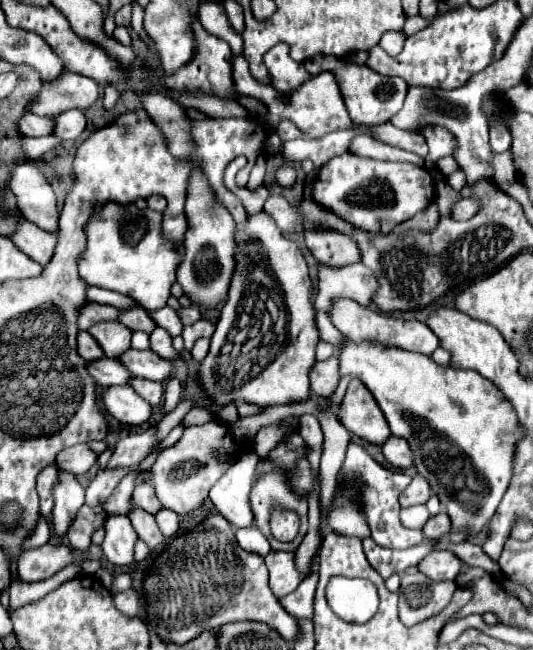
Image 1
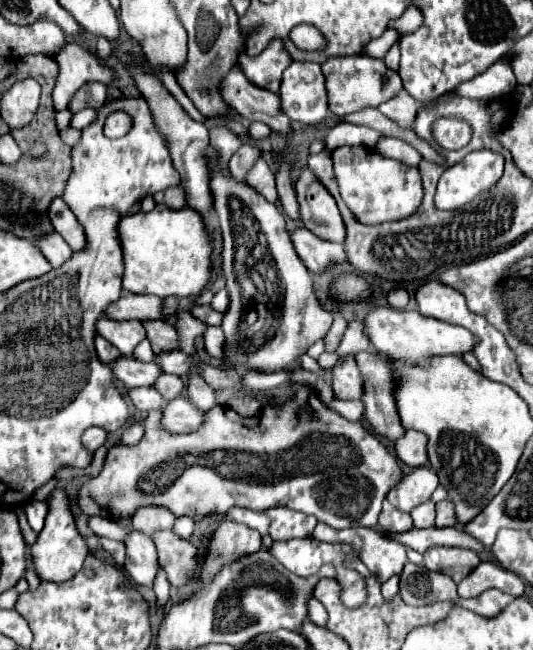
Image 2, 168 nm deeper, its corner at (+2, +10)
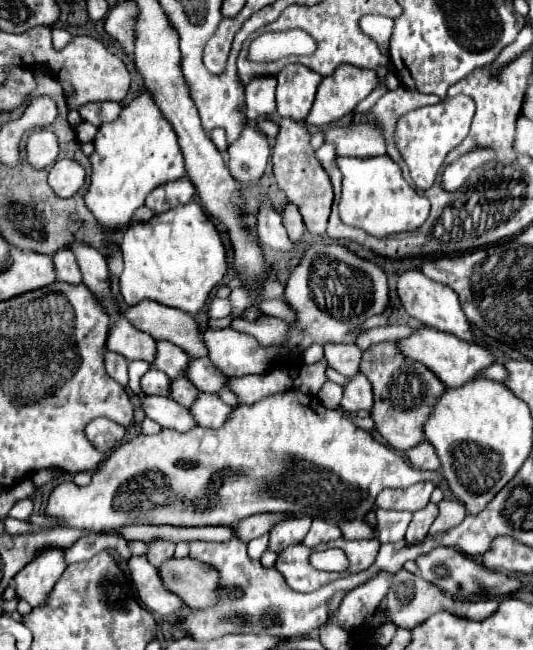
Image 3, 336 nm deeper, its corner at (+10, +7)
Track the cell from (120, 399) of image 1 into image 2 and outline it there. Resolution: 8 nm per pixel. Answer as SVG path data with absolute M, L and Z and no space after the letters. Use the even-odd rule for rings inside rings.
M139 386L139 388L129 388L127 390L127 396L129 400L133 402L135 408L147 412L147 410L153 410L153 408L159 408L163 410L167 400L161 400L159 392L153 388L153 386Z

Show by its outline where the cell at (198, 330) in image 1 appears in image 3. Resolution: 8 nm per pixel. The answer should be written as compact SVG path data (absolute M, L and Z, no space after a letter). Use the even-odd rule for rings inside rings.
M215 297L209 303L209 317L219 319L219 317L227 317L227 315L231 315L231 303L223 297Z

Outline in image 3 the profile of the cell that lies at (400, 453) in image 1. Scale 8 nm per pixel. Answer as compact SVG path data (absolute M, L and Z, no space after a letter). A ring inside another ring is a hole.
M419 443L417 447L413 447L413 451L405 451L409 463L417 469L429 469L429 471L437 471L441 467L441 461L437 457L437 451L431 443Z

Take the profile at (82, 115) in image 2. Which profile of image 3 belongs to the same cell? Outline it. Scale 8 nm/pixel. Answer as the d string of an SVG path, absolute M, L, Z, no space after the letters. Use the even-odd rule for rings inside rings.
M79 123L79 125L75 127L75 131L77 131L77 139L79 139L81 143L93 141L95 135L97 135L97 127L93 127L91 123Z

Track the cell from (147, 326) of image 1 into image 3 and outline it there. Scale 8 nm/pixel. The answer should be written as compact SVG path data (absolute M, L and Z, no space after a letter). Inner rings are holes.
M167 341L157 343L157 363L153 363L153 367L167 373L169 379L185 377L189 361L191 357L185 351L181 351L181 347Z

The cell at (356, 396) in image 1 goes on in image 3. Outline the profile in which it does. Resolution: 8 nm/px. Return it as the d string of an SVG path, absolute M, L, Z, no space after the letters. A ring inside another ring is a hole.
M383 341L367 349L361 359L361 373L373 383L375 405L373 405L371 417L377 425L377 431L383 435L383 439L397 451L407 451L423 443L425 441L423 425L427 423L437 399L447 391L445 383L425 365L407 359L401 353L401 347L397 345L397 341ZM393 375L395 375L395 403L391 395Z

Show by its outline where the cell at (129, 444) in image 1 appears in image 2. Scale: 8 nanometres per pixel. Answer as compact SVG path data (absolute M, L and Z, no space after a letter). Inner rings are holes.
M187 396L175 398L167 404L161 416L161 428L167 432L193 432L203 420L203 412L197 410Z

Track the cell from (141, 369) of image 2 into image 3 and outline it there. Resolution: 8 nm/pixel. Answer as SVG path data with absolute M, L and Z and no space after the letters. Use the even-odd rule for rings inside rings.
M149 369L143 379L141 379L141 387L147 395L163 395L163 397L169 397L169 391L171 391L171 379L163 373L163 371L157 371L157 369Z

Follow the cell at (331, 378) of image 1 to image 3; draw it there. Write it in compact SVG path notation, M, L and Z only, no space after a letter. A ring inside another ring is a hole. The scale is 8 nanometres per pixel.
M357 373L351 377L351 381L345 385L345 399L341 401L341 407L345 411L357 413L357 411L371 411L373 407L373 389L369 379L363 373Z

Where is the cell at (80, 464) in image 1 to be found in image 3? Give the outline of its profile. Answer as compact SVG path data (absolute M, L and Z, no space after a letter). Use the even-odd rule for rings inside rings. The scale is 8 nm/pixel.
M97 417L89 423L89 427L85 429L87 437L91 443L95 443L95 447L99 451L107 451L111 453L115 449L115 445L125 437L127 429L119 423L115 423L113 419L107 417Z

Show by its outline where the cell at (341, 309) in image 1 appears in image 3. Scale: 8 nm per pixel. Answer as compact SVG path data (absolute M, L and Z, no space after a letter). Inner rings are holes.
M421 327L409 339L403 339L399 343L407 357L411 357L413 361L425 363L425 367L429 367L433 373L437 373L439 379L447 387L461 387L467 381L479 379L479 375L495 363L493 353L485 345L475 343L475 341L463 341L455 335L449 335L445 331L437 331L431 327Z

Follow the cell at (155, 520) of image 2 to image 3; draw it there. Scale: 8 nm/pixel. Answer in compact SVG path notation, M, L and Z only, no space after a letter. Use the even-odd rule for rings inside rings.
M153 541L149 543L149 563L153 563L155 567L161 567L161 563L165 563L167 559L171 559L175 555L175 545L173 543L165 543L165 541Z

